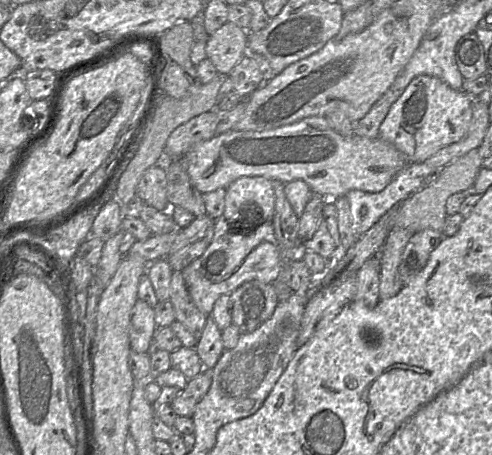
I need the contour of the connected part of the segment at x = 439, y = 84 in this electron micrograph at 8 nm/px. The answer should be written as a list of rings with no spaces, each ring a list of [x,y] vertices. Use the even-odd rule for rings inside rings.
[[[418,76],[390,107],[379,127],[378,137],[393,144],[410,163],[423,163],[442,148],[465,137],[472,119],[472,100],[463,90],[454,90],[436,77]]]

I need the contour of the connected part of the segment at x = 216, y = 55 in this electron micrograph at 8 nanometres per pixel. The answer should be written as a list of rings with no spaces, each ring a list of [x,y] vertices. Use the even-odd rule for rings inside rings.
[[[227,22],[208,37],[205,52],[219,74],[229,74],[248,53],[248,32]]]

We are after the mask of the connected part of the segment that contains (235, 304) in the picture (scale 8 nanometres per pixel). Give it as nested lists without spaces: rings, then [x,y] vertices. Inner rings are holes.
[[[258,280],[243,283],[230,296],[232,324],[239,328],[241,334],[261,326],[278,304],[274,286]]]

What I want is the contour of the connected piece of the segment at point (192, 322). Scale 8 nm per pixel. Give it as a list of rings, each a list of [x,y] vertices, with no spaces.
[[[173,271],[170,284],[170,298],[175,311],[176,321],[199,340],[206,325],[208,315],[201,312],[193,303],[182,271]]]

